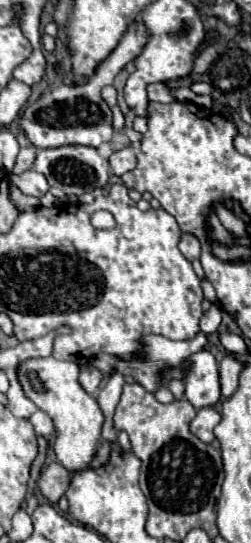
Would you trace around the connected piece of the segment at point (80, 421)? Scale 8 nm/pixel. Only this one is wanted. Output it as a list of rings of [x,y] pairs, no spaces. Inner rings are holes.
[[[38,357],[38,359],[26,359],[16,369],[18,381],[30,401],[36,403],[38,409],[50,415],[54,421],[54,427],[58,431],[54,451],[58,457],[58,463],[66,469],[84,469],[100,445],[100,431],[104,423],[104,415],[92,395],[88,395],[82,385],[78,383],[80,369],[72,361],[60,361],[54,357]]]

